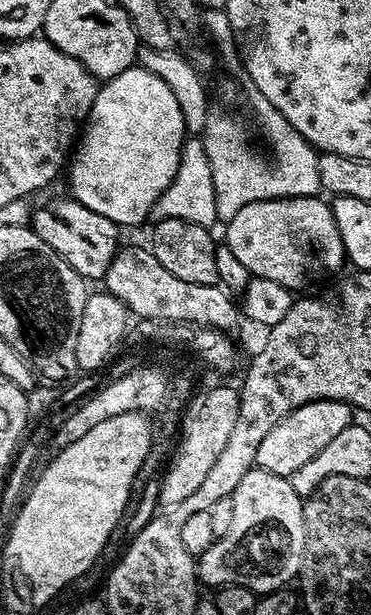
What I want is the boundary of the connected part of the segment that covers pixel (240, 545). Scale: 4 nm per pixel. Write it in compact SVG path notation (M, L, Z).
M255 469L246 474L240 485L236 485L232 498L232 529L228 529L226 535L217 536L214 544L197 556L196 570L199 580L205 586L207 583L210 589L247 587L255 593L274 593L285 588L282 586L297 576L304 554L303 496L298 495L296 489L292 489L287 476Z

